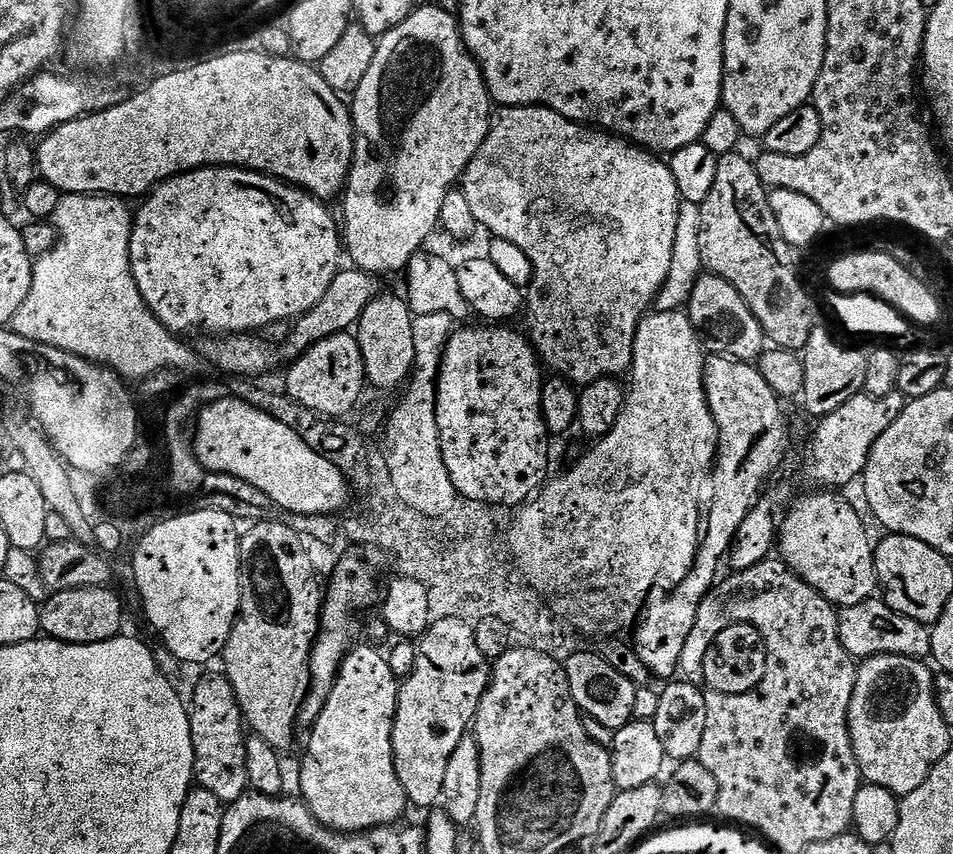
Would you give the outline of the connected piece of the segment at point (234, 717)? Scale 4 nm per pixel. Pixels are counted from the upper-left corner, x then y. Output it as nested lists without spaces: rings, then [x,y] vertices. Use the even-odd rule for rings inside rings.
[[[223,675],[204,678],[194,693],[194,706],[188,713],[196,759],[195,783],[210,790],[221,802],[231,802],[249,791],[246,774],[246,725],[240,715],[230,682]]]

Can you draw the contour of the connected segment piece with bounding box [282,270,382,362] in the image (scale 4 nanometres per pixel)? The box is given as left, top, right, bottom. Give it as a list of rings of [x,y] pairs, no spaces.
[[[359,270],[351,271],[337,272],[330,290],[326,290],[326,294],[322,294],[322,302],[318,302],[318,306],[314,306],[314,310],[310,310],[305,316],[299,317],[293,323],[292,332],[282,345],[285,361],[297,360],[303,352],[310,350],[318,342],[322,342],[334,334],[353,329],[357,321],[360,320],[362,310],[366,310],[366,306],[374,297],[381,295],[382,288],[376,281],[379,279],[373,273]]]

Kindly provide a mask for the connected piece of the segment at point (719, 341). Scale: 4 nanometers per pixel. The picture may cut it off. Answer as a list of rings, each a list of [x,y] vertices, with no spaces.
[[[701,275],[693,287],[686,311],[697,332],[703,334],[711,353],[731,356],[733,360],[757,361],[766,347],[766,337],[761,324],[744,304],[743,298],[721,276]]]

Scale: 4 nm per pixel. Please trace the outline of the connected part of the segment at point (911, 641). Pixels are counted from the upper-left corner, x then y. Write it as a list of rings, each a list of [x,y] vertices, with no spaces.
[[[883,599],[863,600],[858,606],[839,609],[836,621],[842,646],[857,661],[863,662],[871,656],[905,656],[927,661],[932,654],[932,630],[914,618],[906,618],[894,611]]]

